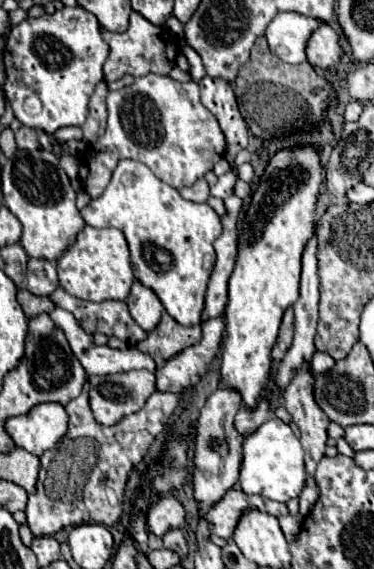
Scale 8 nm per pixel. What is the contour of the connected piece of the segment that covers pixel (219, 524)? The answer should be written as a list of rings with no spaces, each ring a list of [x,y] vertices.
[[[229,489],[223,495],[223,501],[217,501],[207,511],[207,525],[211,525],[211,533],[215,533],[223,539],[231,537],[241,513],[245,513],[251,507],[257,507],[261,511],[265,509],[267,513],[271,513],[275,517],[289,515],[289,509],[287,509],[285,503],[271,501],[271,499],[265,499],[265,497],[247,495],[241,489]]]

